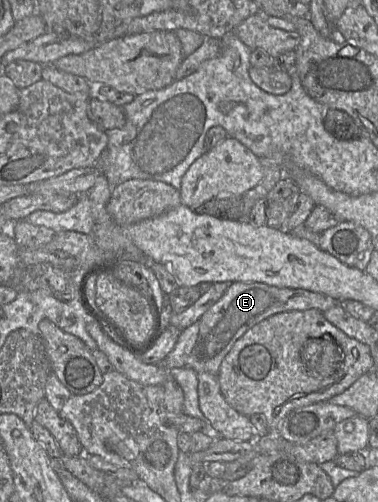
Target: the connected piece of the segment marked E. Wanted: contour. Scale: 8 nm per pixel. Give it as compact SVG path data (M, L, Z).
M260 282L230 283L224 295L199 319L198 338L186 366L197 373L218 375L221 363L234 343L256 324L287 311L317 309L324 312L338 303L330 296L305 289L280 288Z

